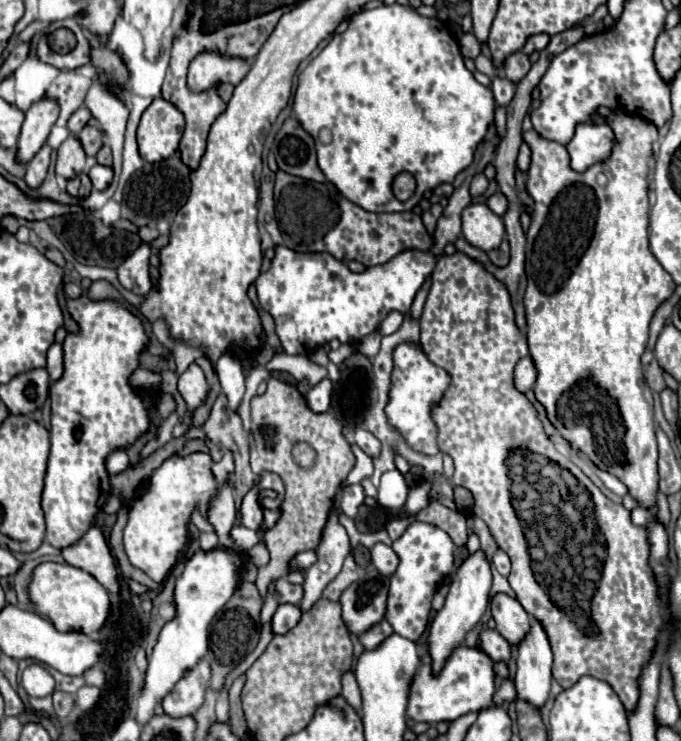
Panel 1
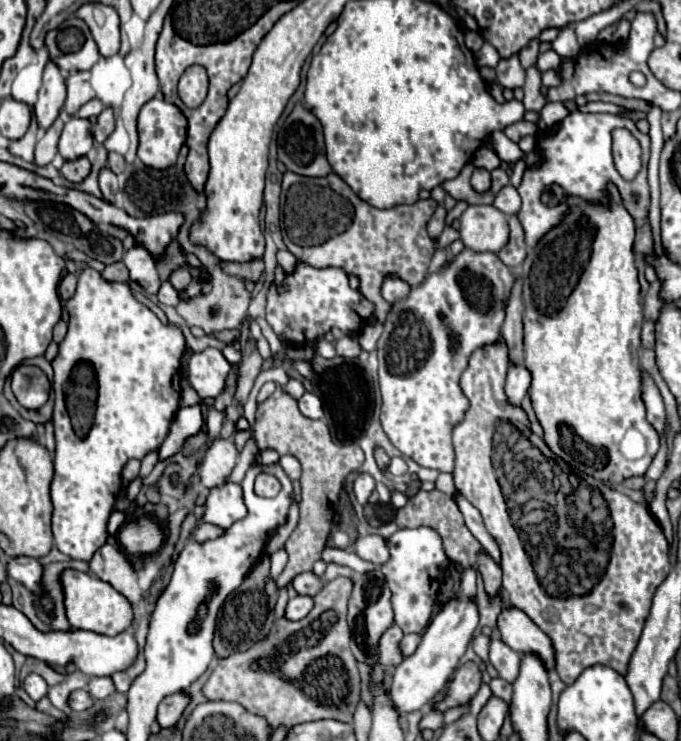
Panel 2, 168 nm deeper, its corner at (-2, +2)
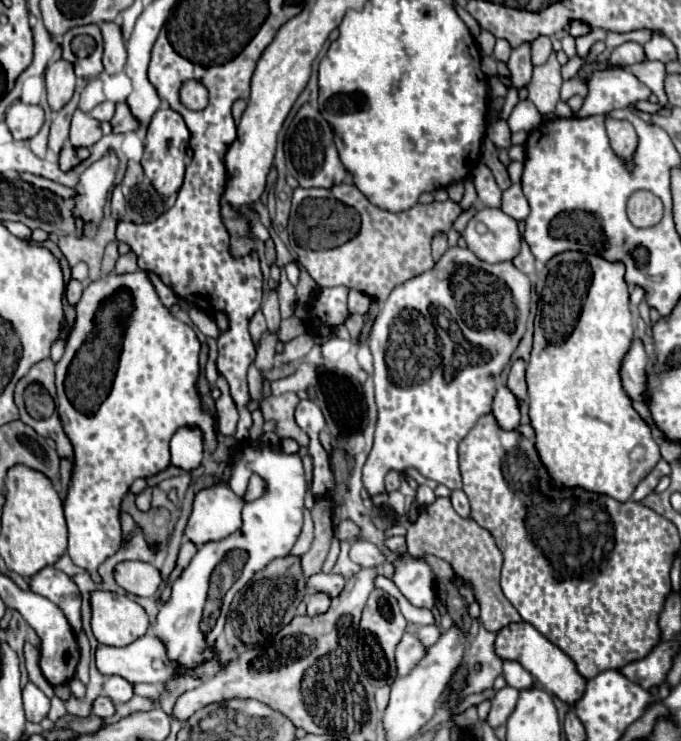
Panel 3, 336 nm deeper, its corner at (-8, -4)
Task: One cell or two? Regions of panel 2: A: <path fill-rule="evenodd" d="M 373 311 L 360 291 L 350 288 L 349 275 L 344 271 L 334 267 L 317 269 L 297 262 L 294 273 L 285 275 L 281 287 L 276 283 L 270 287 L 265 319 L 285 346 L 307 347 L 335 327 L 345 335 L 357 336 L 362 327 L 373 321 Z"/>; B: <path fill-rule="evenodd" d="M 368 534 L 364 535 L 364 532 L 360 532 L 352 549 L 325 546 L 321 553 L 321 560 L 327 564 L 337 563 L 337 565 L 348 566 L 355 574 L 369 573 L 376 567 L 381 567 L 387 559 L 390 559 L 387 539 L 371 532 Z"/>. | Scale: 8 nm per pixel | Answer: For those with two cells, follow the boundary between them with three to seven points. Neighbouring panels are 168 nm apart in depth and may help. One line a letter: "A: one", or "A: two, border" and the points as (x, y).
A: one
B: two, border (352, 549), (360, 558), (367, 560), (375, 567)

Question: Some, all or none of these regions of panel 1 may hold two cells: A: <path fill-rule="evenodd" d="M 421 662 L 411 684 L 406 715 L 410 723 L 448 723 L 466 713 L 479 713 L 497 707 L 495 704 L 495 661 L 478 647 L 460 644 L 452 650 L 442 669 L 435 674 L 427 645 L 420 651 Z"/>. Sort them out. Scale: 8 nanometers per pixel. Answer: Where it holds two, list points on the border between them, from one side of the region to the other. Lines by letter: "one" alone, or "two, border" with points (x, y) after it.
A: one

